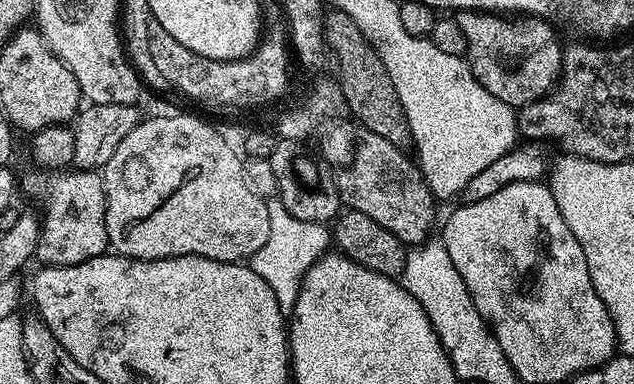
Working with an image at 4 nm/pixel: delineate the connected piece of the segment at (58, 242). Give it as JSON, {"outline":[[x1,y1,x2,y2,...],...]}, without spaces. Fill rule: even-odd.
{"outline":[[68,169,66,172,51,172,43,179,42,173,31,174,22,179,21,186,35,198,44,198,47,207,41,210,41,225,37,243,37,258,43,266,72,266,85,260,99,260,108,253,109,243,105,228,105,184,99,170]]}

